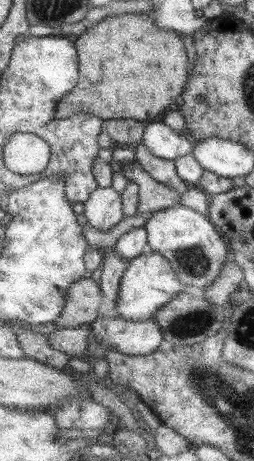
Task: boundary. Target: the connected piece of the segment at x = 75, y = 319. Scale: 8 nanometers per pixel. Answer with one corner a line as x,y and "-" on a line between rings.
96,275
82,278
71,285
67,293
67,306
56,320
60,329
78,328
82,324
91,324
98,319
100,307
104,303
102,291

